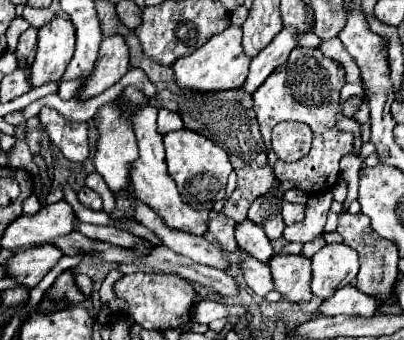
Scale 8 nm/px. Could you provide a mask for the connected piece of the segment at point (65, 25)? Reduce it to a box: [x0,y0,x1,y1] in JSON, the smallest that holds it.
[30,17,74,87]

